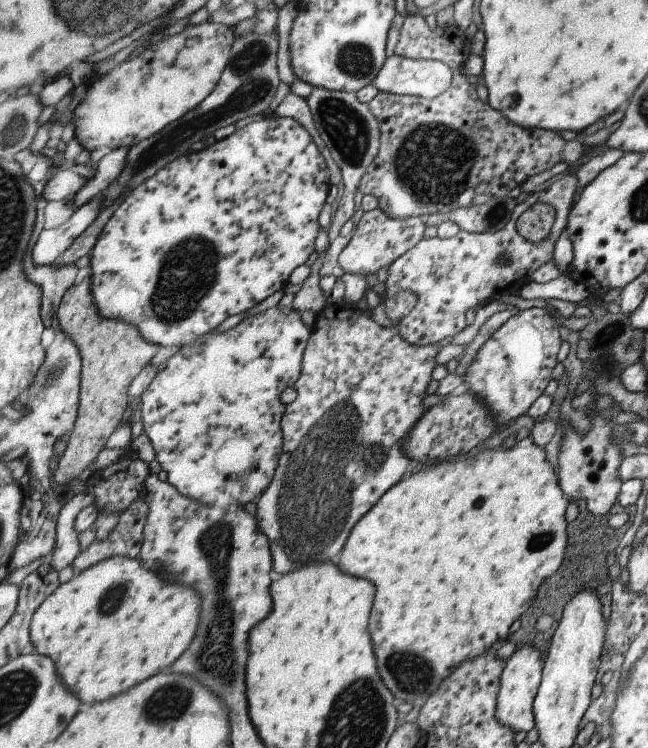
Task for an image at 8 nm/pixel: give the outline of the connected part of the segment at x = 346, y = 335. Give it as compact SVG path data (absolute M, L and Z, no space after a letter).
M336 302L326 306L320 314L315 316L315 321L308 344L304 349L301 373L296 379L293 388L296 390L296 399L286 405L286 410L280 420L280 430L284 437L283 451L279 456L278 466L274 472L274 478L270 486L260 494L258 498L257 512L255 514L259 529L268 537L272 553L273 569L278 574L288 574L292 570L300 570L300 566L312 566L316 562L336 561L339 558L344 544L352 532L352 528L379 500L383 494L388 492L397 482L402 480L402 476L414 460L408 458L404 452L404 442L408 440L408 434L420 422L420 418L426 414L423 400L426 397L427 389L432 381L432 371L436 364L436 354L442 350L441 344L426 344L426 346L416 346L404 340L401 334L400 324L394 322L391 327L380 326L371 315L364 314L358 307L344 306L346 302Z

